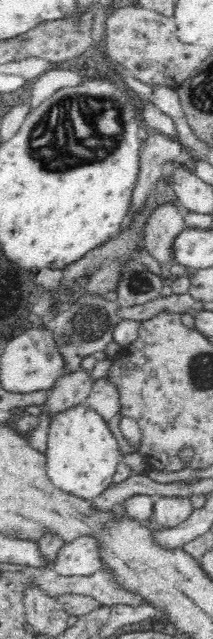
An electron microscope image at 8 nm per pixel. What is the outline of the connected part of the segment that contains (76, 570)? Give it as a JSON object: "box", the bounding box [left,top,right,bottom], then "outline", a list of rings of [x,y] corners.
{"box":[52,536,105,576],"outline":[[[83,536],[75,541],[64,543],[56,553],[52,568],[66,576],[92,576],[105,569],[99,559],[99,548],[92,537]]]}

